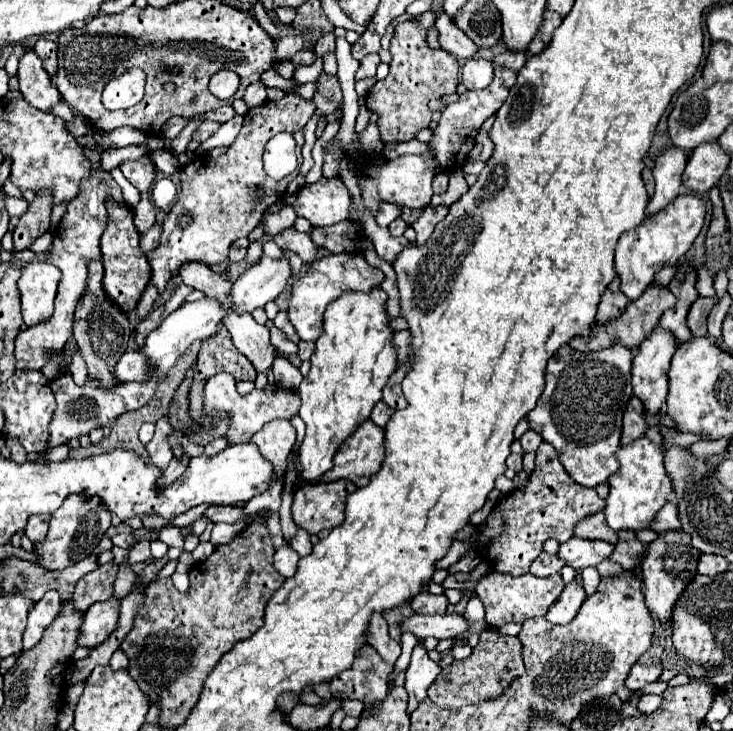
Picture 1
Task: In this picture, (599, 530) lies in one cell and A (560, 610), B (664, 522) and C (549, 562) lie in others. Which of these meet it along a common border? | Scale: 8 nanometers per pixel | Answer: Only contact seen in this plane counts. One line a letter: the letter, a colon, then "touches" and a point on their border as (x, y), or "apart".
A: apart
B: apart
C: apart

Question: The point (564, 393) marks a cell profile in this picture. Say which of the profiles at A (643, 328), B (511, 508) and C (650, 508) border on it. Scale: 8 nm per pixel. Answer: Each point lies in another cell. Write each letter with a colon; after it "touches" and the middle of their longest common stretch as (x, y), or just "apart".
A: touches (612, 346)
B: touches (564, 468)
C: touches (618, 461)

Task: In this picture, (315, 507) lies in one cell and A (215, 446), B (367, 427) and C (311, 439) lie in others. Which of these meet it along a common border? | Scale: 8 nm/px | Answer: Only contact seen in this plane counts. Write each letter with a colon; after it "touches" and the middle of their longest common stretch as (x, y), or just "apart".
A: apart
B: touches (342, 479)
C: touches (311, 483)

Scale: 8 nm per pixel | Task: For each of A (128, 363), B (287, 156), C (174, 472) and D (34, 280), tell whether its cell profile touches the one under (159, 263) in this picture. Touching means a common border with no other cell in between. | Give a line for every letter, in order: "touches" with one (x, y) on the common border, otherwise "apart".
A: apart
B: touches (263, 159)
C: apart
D: apart

